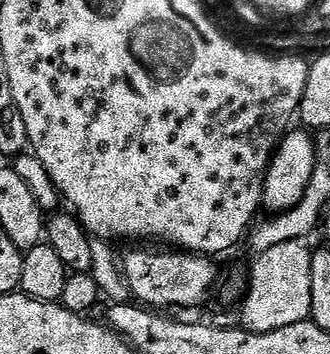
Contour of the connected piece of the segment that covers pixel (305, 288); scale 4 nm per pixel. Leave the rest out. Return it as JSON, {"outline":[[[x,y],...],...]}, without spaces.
{"outline":[[[298,239],[279,243],[255,256],[250,275],[250,289],[242,305],[241,328],[256,335],[273,332],[288,325],[307,322],[310,317],[310,264],[312,245]]]}

